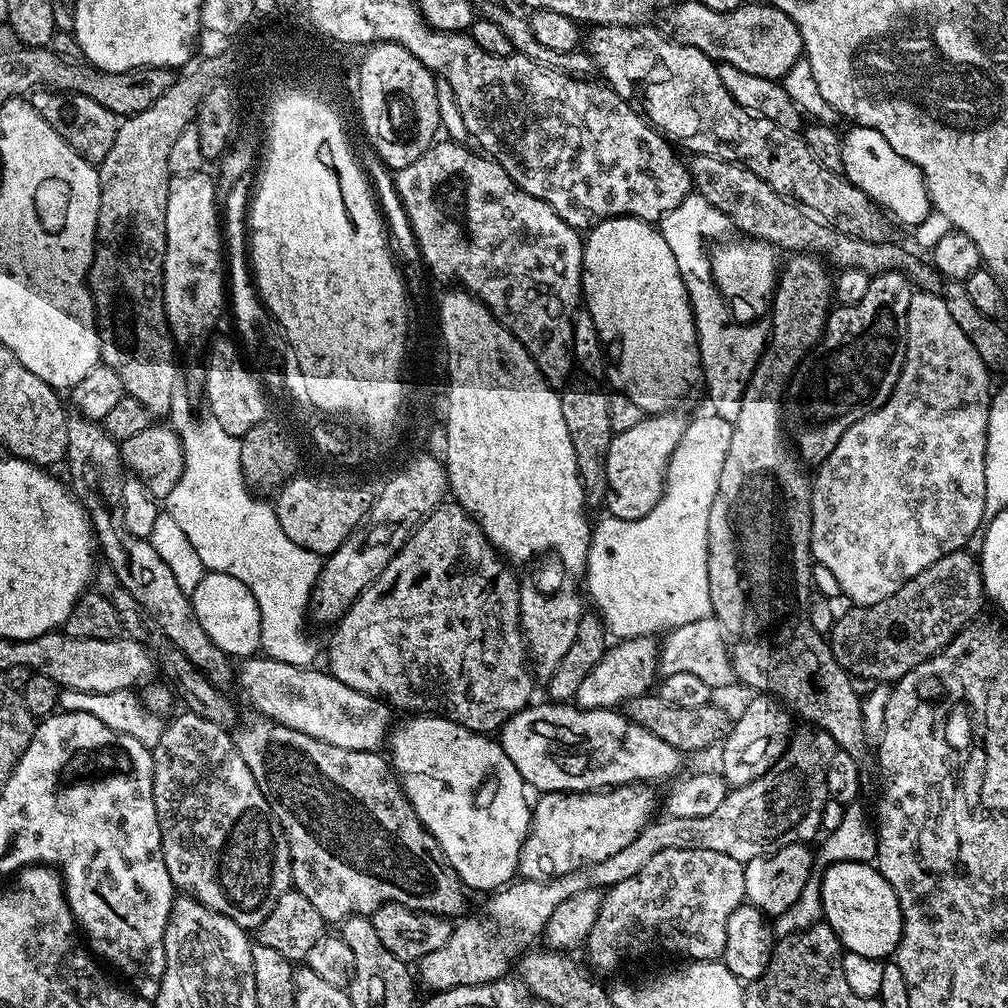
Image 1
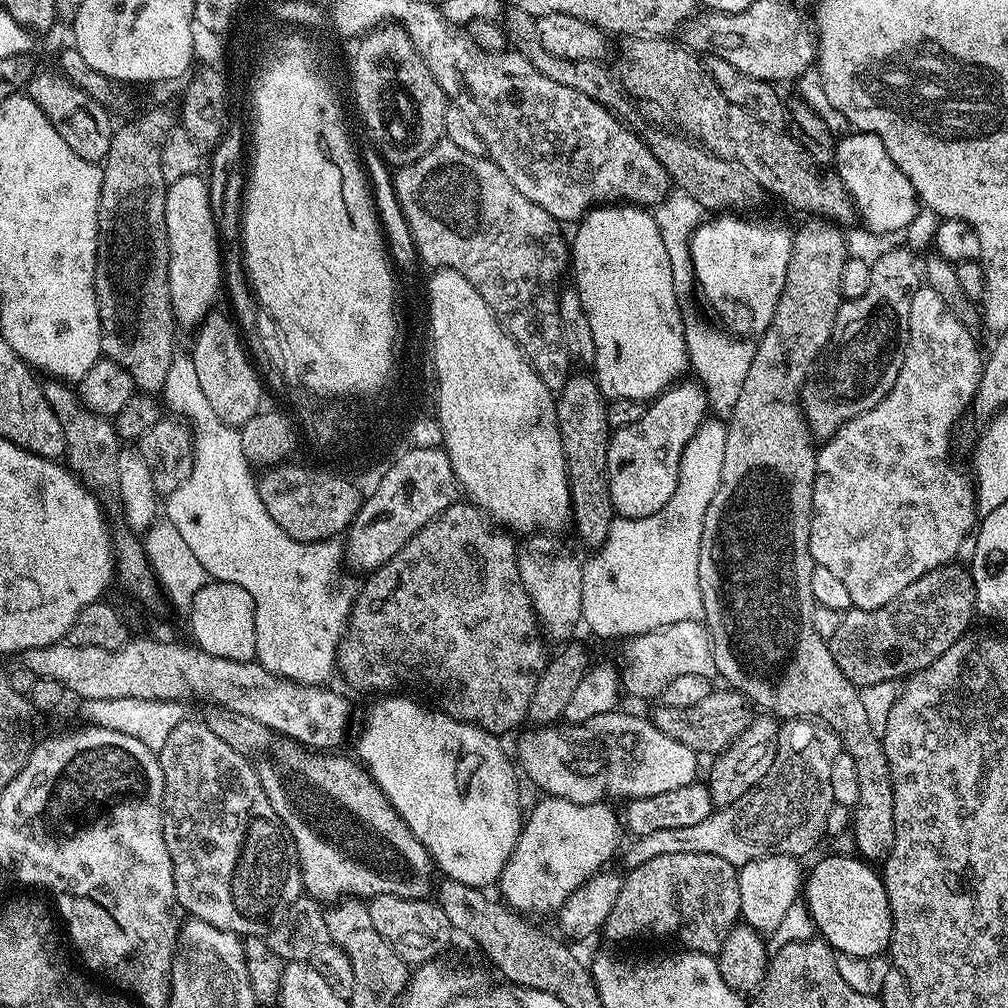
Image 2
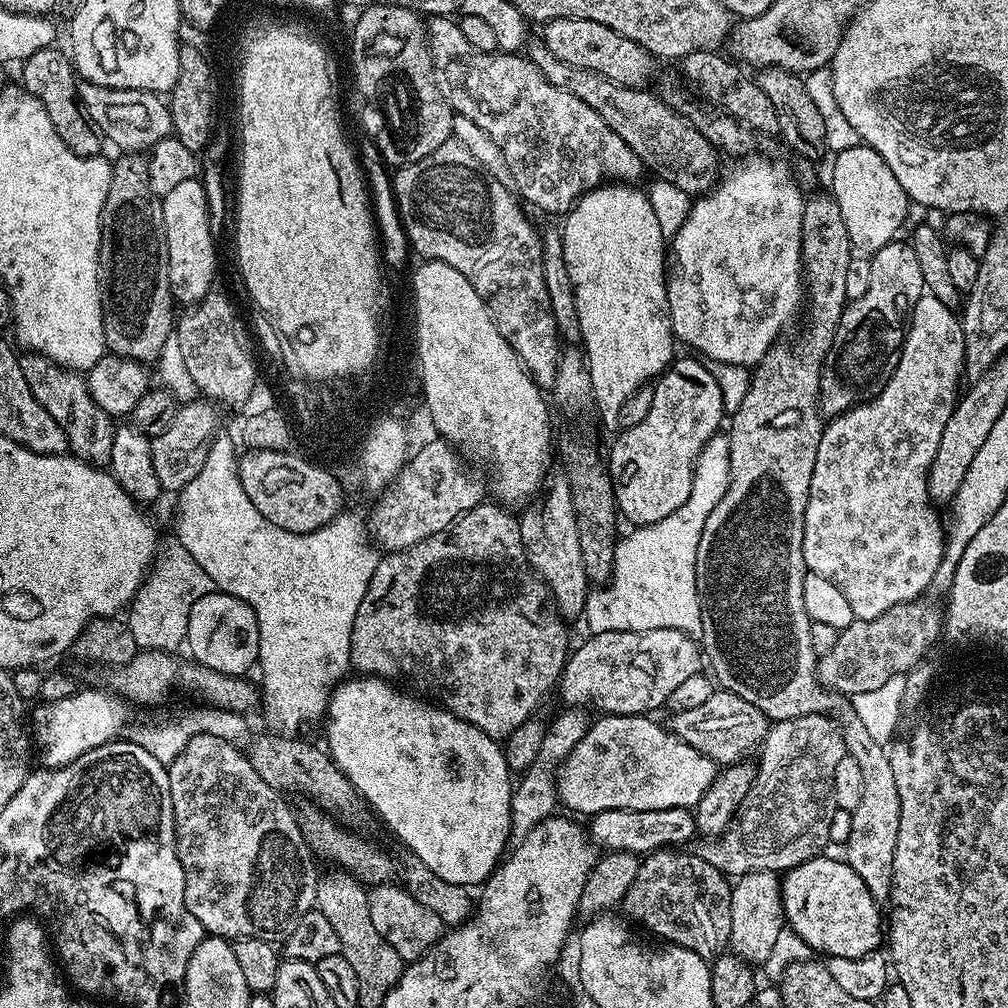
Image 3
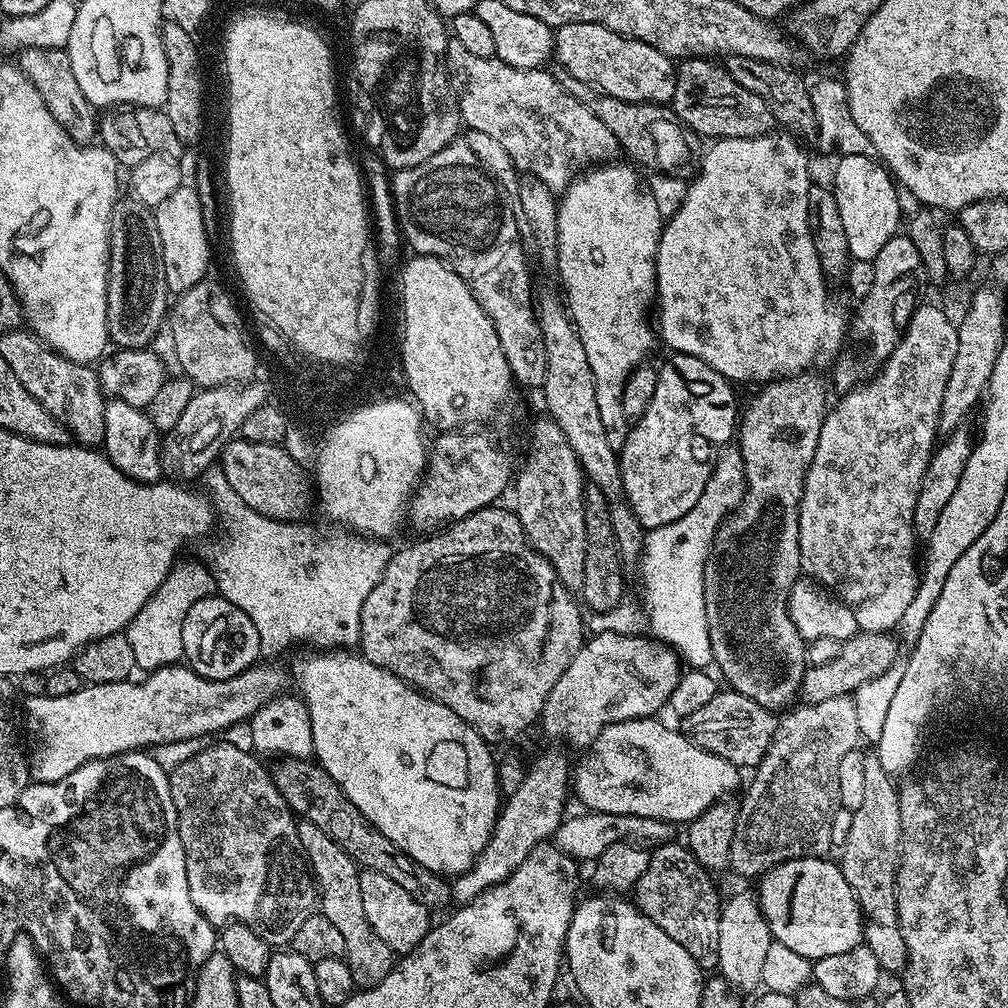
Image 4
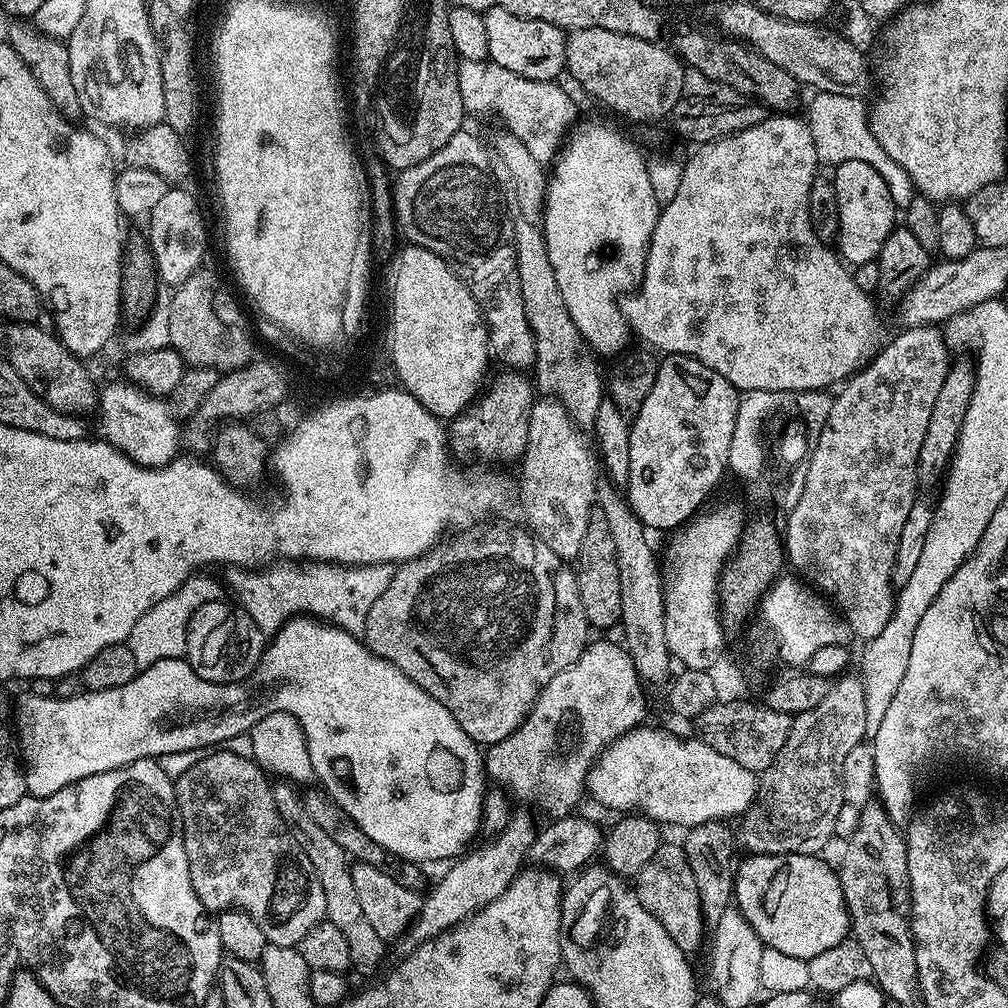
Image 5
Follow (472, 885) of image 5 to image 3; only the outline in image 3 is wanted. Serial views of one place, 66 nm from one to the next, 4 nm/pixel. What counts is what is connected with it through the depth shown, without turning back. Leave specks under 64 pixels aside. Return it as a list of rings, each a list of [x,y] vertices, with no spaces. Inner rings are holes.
[[[568,706],[556,717],[551,718],[547,725],[547,732],[542,740],[542,748],[538,752],[536,761],[515,781],[512,790],[512,828],[510,836],[513,841],[519,842],[534,830],[543,820],[553,815],[558,808],[558,797],[556,795],[556,776],[553,769],[563,761],[570,750],[588,732],[590,716],[587,716],[585,709],[580,706]],[[553,767],[553,768],[552,768]],[[552,768],[552,772],[551,772]]]

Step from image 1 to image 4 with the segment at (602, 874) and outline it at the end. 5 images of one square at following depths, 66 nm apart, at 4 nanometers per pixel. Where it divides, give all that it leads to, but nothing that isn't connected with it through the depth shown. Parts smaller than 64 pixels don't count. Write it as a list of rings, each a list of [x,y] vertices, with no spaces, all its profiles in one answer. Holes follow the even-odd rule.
[[[851,695],[826,698],[826,702],[799,707],[793,707],[779,717],[774,738],[762,762],[754,769],[756,777],[749,782],[744,800],[739,801],[740,813],[736,819],[734,842],[730,842],[728,863],[731,871],[740,876],[756,878],[787,860],[824,856],[832,848],[832,823],[840,808],[838,765],[859,745],[856,743],[861,743],[858,713]]]

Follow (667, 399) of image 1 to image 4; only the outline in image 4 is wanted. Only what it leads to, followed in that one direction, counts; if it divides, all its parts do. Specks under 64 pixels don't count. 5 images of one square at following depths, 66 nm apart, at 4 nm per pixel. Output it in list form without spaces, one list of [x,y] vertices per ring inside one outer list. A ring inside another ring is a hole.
[[[620,163],[601,164],[577,176],[559,197],[556,209],[558,262],[555,271],[560,272],[560,284],[564,287],[562,296],[568,314],[572,317],[578,338],[582,338],[590,370],[594,370],[594,395],[598,401],[598,414],[602,418],[602,426],[610,434],[616,434],[620,428],[620,395],[626,378],[637,364],[643,364],[649,359],[648,351],[652,348],[654,328],[649,316],[656,298],[656,251],[662,227],[660,211],[645,177],[640,177],[631,163]]]

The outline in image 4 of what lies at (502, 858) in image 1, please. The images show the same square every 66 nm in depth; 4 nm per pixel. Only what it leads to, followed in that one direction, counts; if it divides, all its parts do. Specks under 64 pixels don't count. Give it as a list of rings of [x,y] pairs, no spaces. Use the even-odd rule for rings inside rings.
[[[312,650],[309,656],[300,656],[292,664],[292,680],[296,683],[295,691],[298,693],[304,705],[308,708],[310,718],[310,730],[312,731],[312,750],[315,763],[338,782],[338,786],[358,806],[358,810],[374,825],[377,832],[381,832],[394,842],[414,862],[426,866],[426,870],[435,872],[445,878],[455,878],[464,872],[476,860],[476,855],[486,846],[486,842],[492,837],[492,831],[496,825],[496,817],[500,815],[502,797],[499,790],[499,778],[497,776],[497,757],[492,757],[493,749],[478,735],[450,706],[442,706],[442,702],[433,700],[424,695],[419,688],[413,688],[402,678],[398,678],[390,670],[382,666],[374,666],[363,654],[357,654],[352,650]]]

